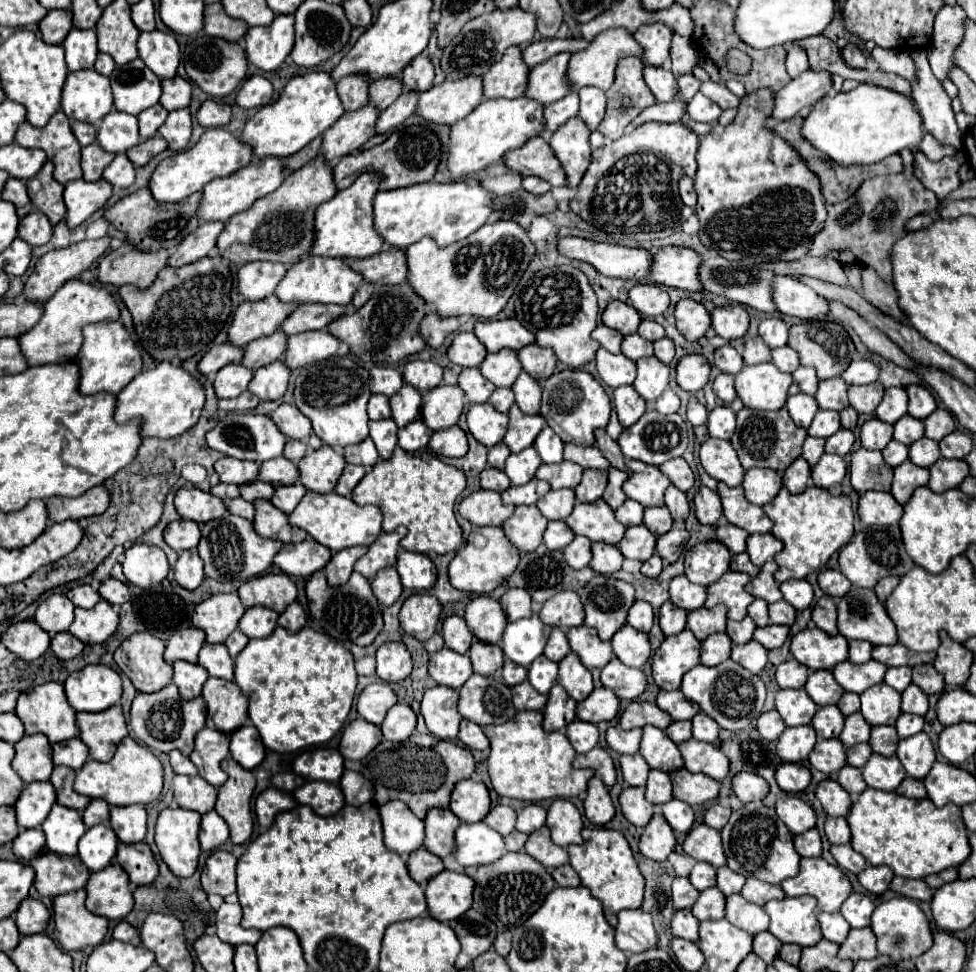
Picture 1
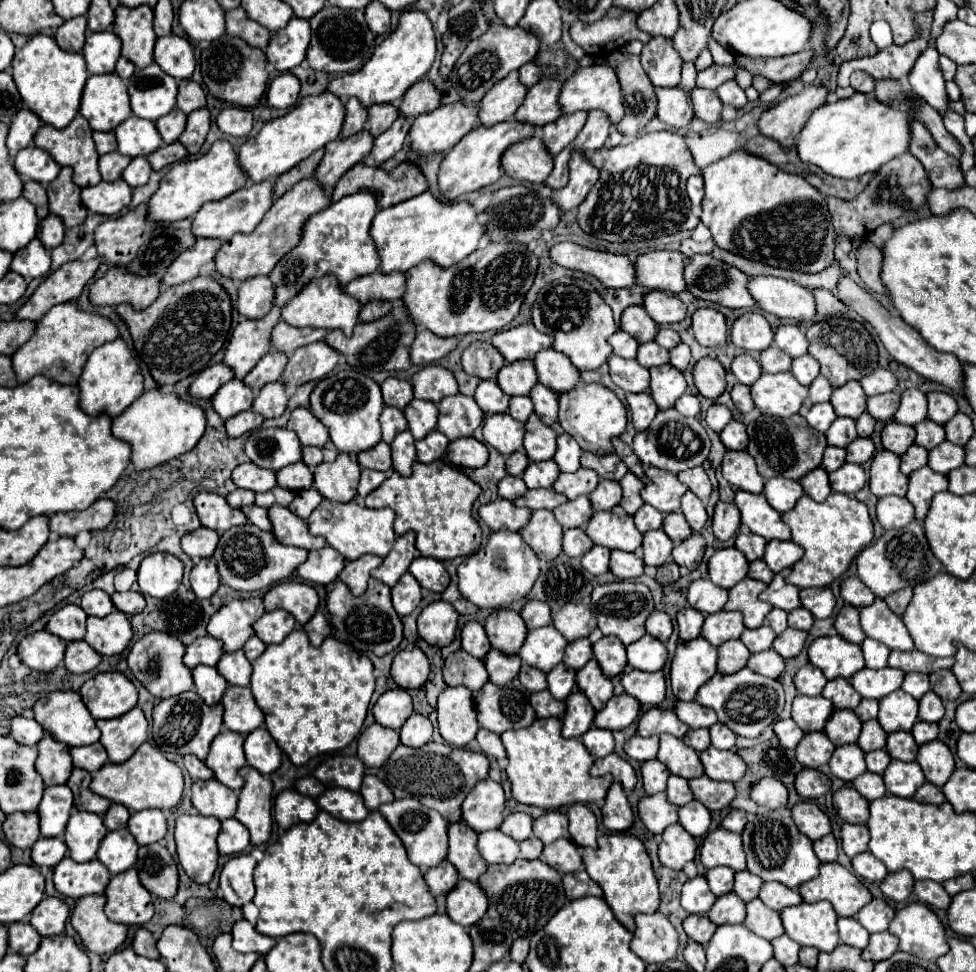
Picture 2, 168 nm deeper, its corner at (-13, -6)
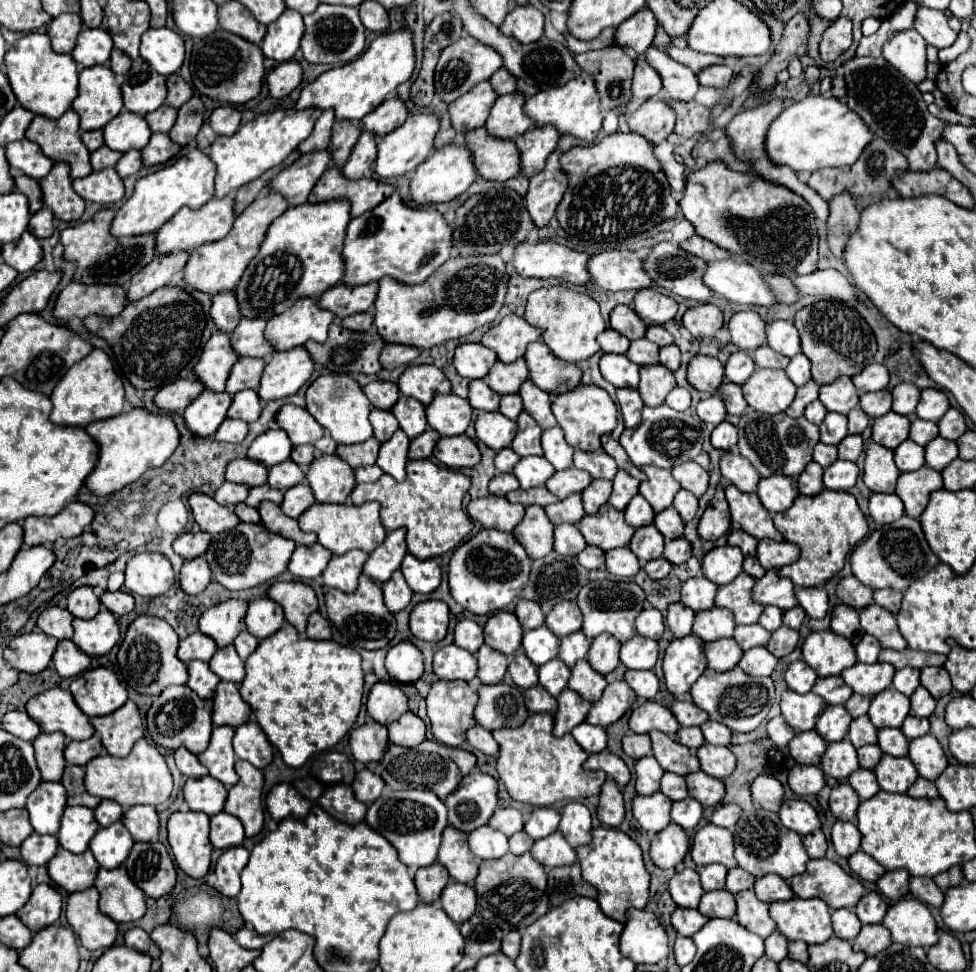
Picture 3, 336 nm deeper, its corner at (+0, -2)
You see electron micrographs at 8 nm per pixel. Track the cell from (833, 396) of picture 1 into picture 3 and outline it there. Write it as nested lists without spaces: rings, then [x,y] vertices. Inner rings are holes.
[[[841,376],[833,384],[821,386],[819,400],[823,402],[823,406],[829,412],[847,414],[851,408],[855,408],[859,404],[859,394],[857,394],[855,386],[851,384],[851,378],[849,376]]]

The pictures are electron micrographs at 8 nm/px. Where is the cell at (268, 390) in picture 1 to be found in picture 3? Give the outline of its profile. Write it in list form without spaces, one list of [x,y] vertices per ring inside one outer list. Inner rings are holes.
[[[247,390],[247,392],[237,392],[233,396],[233,404],[227,412],[229,418],[241,418],[245,422],[255,422],[259,418],[263,410],[263,404],[261,404],[261,398],[255,390]]]

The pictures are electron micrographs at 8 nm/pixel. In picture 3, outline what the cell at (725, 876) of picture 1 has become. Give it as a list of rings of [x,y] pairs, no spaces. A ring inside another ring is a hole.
[[[731,868],[727,872],[727,890],[731,894],[737,894],[737,892],[747,890],[747,888],[753,888],[753,884],[755,884],[755,876],[745,872],[743,868]]]

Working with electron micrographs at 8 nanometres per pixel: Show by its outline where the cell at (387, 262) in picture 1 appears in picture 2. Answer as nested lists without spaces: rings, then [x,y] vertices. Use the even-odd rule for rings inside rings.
[[[376,270],[372,274],[352,280],[348,286],[344,286],[344,292],[348,292],[348,296],[356,298],[364,306],[372,300],[384,300],[384,302],[400,300],[404,296],[404,286],[406,286],[404,274],[400,272],[380,274]]]

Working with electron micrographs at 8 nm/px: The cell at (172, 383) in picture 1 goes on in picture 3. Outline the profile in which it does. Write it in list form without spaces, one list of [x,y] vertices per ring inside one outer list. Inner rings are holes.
[[[133,408],[131,412],[123,412],[119,416],[113,416],[111,420],[99,420],[95,424],[89,424],[85,430],[99,442],[99,448],[101,448],[99,462],[97,462],[95,470],[91,472],[91,476],[85,480],[85,486],[97,496],[105,496],[115,490],[121,490],[123,486],[137,480],[145,470],[153,468],[153,466],[161,466],[179,446],[179,430],[177,430],[173,418],[161,416],[159,412],[151,412],[147,408]]]

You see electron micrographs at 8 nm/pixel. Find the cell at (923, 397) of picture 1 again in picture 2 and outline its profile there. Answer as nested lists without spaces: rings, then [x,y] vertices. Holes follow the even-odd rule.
[[[928,392],[928,418],[946,424],[958,412],[958,402],[946,392]]]

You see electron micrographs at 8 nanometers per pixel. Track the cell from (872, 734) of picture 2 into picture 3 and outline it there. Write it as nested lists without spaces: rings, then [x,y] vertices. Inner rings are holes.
[[[859,716],[851,722],[847,738],[855,748],[861,748],[865,744],[877,744],[877,728],[871,724],[869,716]]]

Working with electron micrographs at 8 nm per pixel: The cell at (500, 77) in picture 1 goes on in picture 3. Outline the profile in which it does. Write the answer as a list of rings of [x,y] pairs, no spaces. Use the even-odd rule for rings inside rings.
[[[491,82],[477,84],[471,88],[471,92],[463,94],[461,98],[453,100],[449,104],[449,114],[451,114],[451,124],[459,134],[465,134],[469,130],[481,128],[487,122],[487,116],[495,104],[499,94],[491,86]]]

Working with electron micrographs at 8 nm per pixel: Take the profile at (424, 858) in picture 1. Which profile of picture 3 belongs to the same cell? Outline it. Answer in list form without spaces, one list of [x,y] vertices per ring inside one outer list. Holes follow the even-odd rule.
[[[441,862],[419,868],[415,872],[415,886],[425,904],[435,902],[447,884],[449,884],[449,872]]]

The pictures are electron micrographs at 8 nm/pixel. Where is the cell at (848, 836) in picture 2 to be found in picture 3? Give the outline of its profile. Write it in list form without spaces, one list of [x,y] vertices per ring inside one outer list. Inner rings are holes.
[[[835,822],[831,828],[831,842],[839,856],[849,858],[859,850],[861,832],[853,822]]]

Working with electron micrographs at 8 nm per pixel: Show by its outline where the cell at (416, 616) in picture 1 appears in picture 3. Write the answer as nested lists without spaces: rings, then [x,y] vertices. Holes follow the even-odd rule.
[[[439,600],[419,602],[411,610],[411,634],[425,642],[439,642],[445,638],[449,626],[449,608]]]

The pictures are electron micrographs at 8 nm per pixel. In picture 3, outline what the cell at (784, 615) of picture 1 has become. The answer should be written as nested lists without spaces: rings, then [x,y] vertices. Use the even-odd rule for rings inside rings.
[[[795,606],[795,608],[783,612],[783,624],[789,626],[789,628],[793,628],[793,630],[799,630],[799,626],[803,624],[803,620],[805,620],[805,612],[803,612],[801,606]]]

